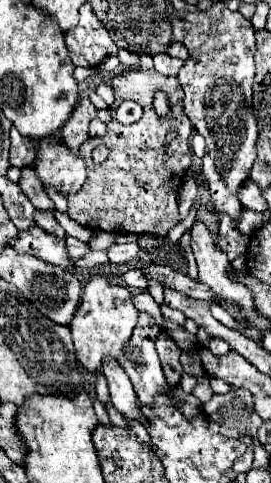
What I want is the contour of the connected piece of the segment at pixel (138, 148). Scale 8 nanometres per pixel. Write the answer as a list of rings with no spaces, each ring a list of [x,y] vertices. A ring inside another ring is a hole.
[[[142,69],[116,75],[110,85],[114,93],[120,95],[120,101],[130,99],[140,103],[144,115],[130,127],[108,127],[102,139],[82,143],[80,151],[84,157],[90,157],[92,149],[98,145],[106,145],[110,155],[102,165],[96,165],[92,157],[84,159],[88,167],[88,179],[76,195],[68,197],[68,215],[92,231],[168,235],[168,231],[180,221],[178,191],[192,161],[188,145],[192,123],[182,109],[182,87],[176,77],[164,77],[156,71],[152,73]],[[156,91],[162,91],[168,97],[170,113],[166,117],[160,117],[154,109]],[[172,129],[176,131],[176,137],[168,139]]]

